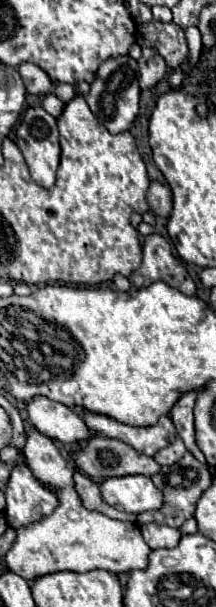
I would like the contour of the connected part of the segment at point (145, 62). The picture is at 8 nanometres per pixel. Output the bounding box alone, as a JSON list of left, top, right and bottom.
[138,49,168,89]

